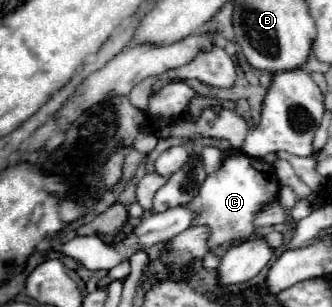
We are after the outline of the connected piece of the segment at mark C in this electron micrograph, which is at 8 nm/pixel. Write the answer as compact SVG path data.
M238 152L224 158L222 168L204 180L196 200L192 200L192 204L186 204L186 208L198 212L192 224L208 224L212 228L208 246L216 248L222 244L230 244L234 240L250 238L254 232L254 224L252 224L254 214L264 204L276 200L278 190L280 184L272 164L266 164L264 160L256 160Z

